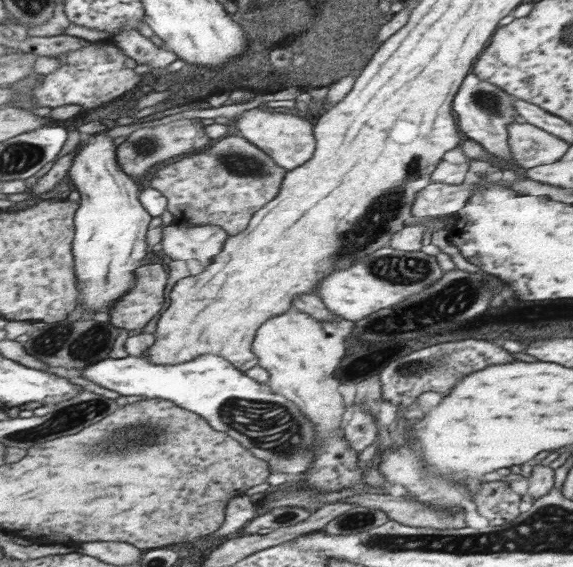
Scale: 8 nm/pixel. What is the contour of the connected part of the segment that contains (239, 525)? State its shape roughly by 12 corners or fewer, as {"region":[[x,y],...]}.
{"region":[[249,495],[230,502],[227,522],[202,539],[239,534],[257,517]]}

